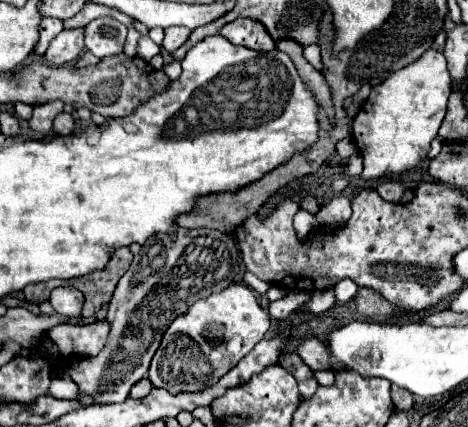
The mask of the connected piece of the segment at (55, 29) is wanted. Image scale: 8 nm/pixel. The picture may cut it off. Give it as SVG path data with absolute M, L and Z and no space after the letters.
M44 18L40 24L42 32L40 32L40 42L36 46L36 54L44 54L48 44L64 30L64 22L60 22L58 18Z

